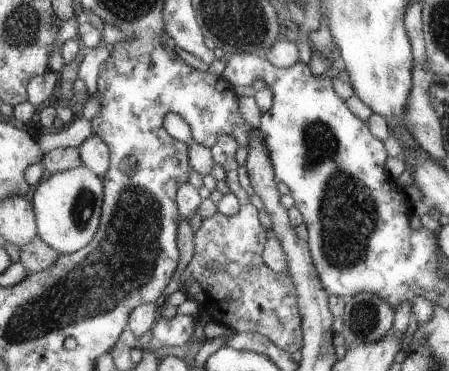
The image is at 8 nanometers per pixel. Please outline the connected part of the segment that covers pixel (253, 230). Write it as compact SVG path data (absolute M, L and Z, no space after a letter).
M223 134L212 149L214 162L226 170L225 182L230 186L231 192L240 199L242 208L240 214L233 217L218 212L211 218L202 220L200 229L194 234L194 256L178 279L180 287L185 289L182 298L195 300L200 305L201 311L213 317L212 322L222 323L235 333L263 334L289 355L295 354L297 350L302 351L304 348L301 304L290 273L278 274L266 266L263 254L271 234L259 220L260 210L257 210L257 206L253 206L251 196L248 196L245 188L239 184L239 164L235 160L235 154L240 148L239 142L233 139L233 136Z

